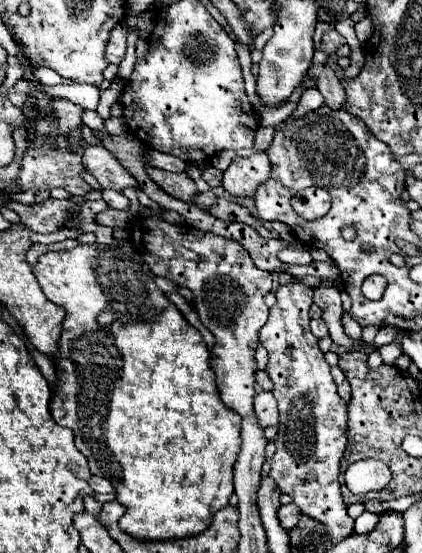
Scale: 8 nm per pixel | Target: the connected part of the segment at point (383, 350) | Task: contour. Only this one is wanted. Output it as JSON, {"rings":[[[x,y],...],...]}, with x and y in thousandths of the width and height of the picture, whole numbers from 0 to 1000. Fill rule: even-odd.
{"rings":[[[924,620],[924,624],[905,624],[900,631],[896,631],[896,638],[905,642],[905,649],[910,649],[910,656],[915,660],[929,660],[929,664],[938,664],[938,649],[943,646],[953,646],[953,631],[948,631],[948,620]]]}

